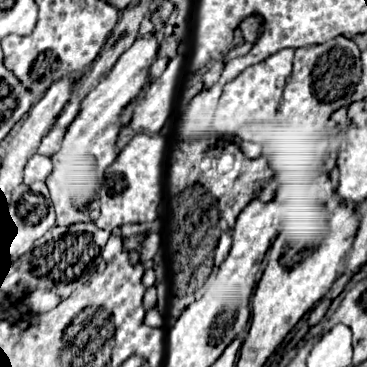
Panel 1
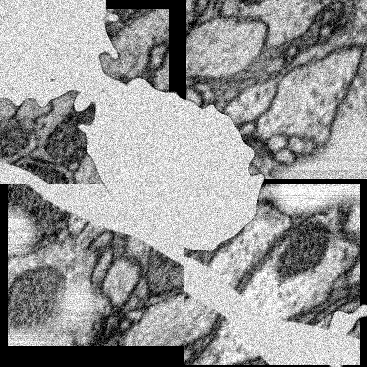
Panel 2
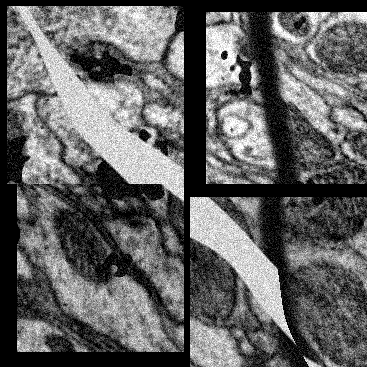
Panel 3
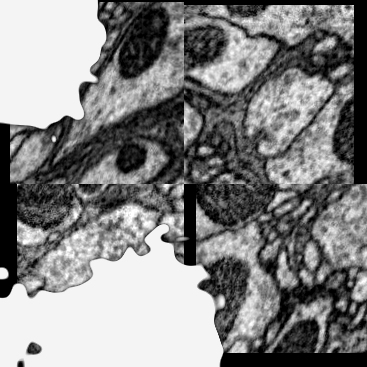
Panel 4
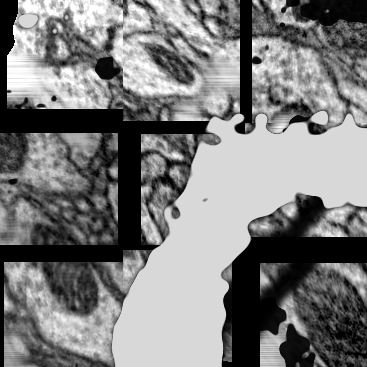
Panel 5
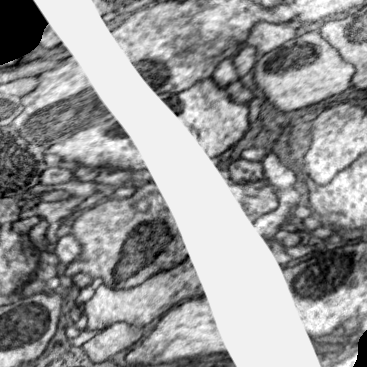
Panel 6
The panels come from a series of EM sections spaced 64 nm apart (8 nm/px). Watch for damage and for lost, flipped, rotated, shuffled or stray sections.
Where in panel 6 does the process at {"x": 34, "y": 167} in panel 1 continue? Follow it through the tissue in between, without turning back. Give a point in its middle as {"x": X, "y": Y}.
{"x": 22, "y": 87}

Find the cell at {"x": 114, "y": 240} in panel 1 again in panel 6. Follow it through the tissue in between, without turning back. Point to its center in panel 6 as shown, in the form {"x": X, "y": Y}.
{"x": 56, "y": 176}

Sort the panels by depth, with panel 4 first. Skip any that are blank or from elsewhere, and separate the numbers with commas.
4, 6, 5, 3, 2, 1

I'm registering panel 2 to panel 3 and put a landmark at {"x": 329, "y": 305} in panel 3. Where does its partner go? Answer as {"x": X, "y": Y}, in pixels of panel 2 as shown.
{"x": 38, "y": 303}

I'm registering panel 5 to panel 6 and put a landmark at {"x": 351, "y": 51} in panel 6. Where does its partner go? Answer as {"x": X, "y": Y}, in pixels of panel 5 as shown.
{"x": 119, "y": 11}

